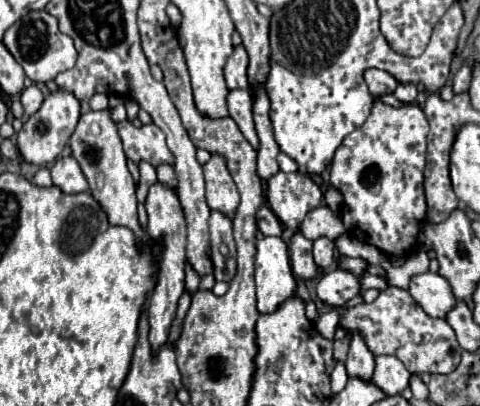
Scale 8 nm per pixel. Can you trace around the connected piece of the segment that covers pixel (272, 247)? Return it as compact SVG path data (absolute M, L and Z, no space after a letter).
M263 237L257 241L255 255L257 309L261 313L275 311L295 293L295 277L289 265L287 243L281 237Z

